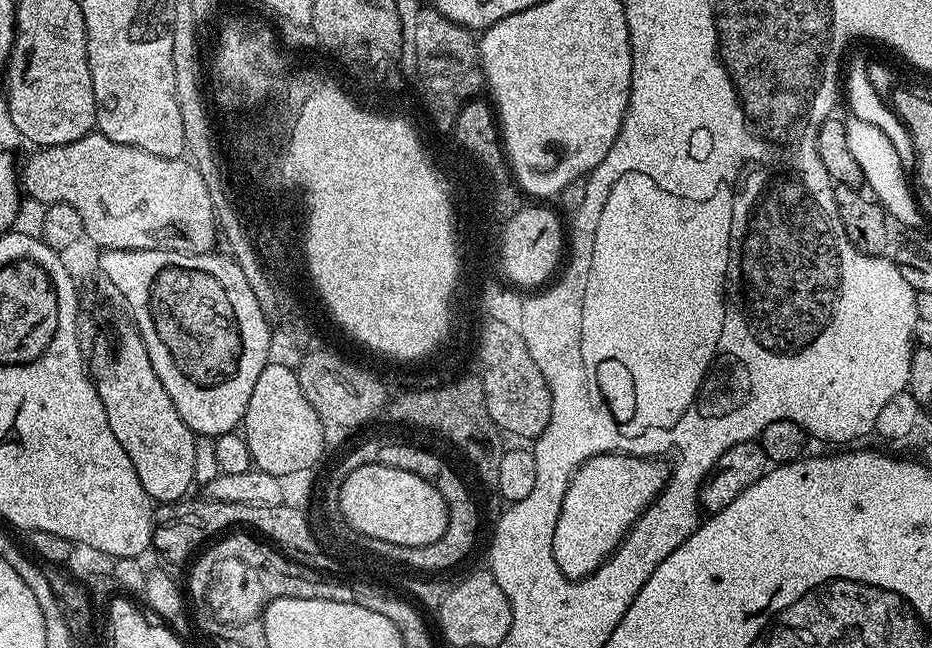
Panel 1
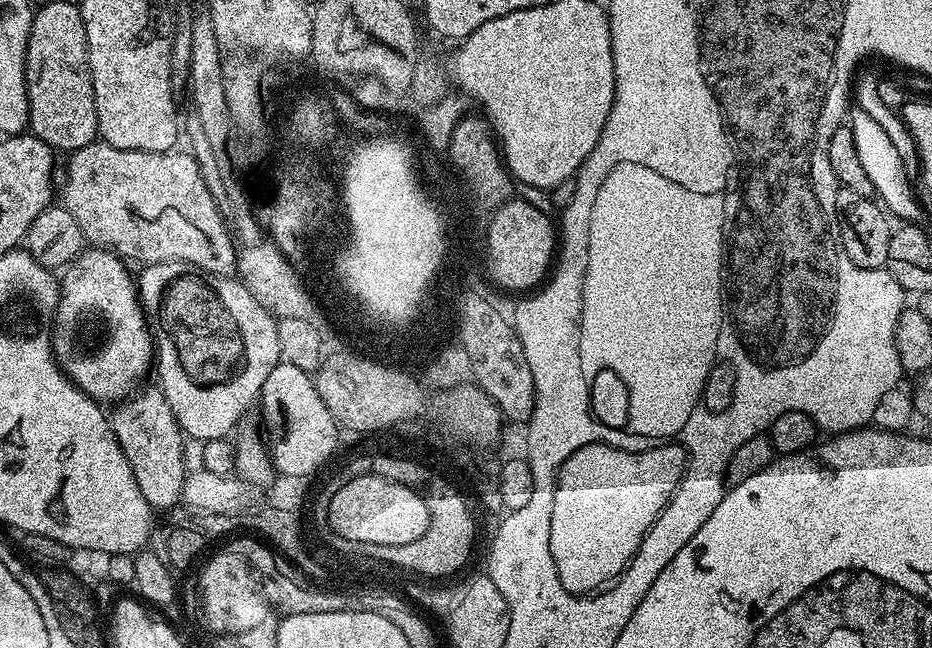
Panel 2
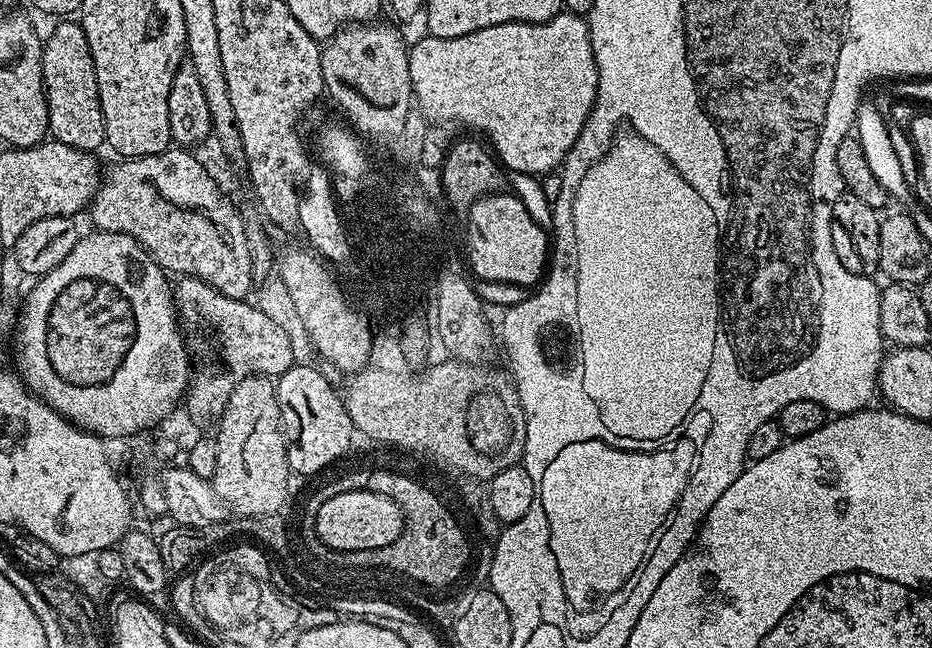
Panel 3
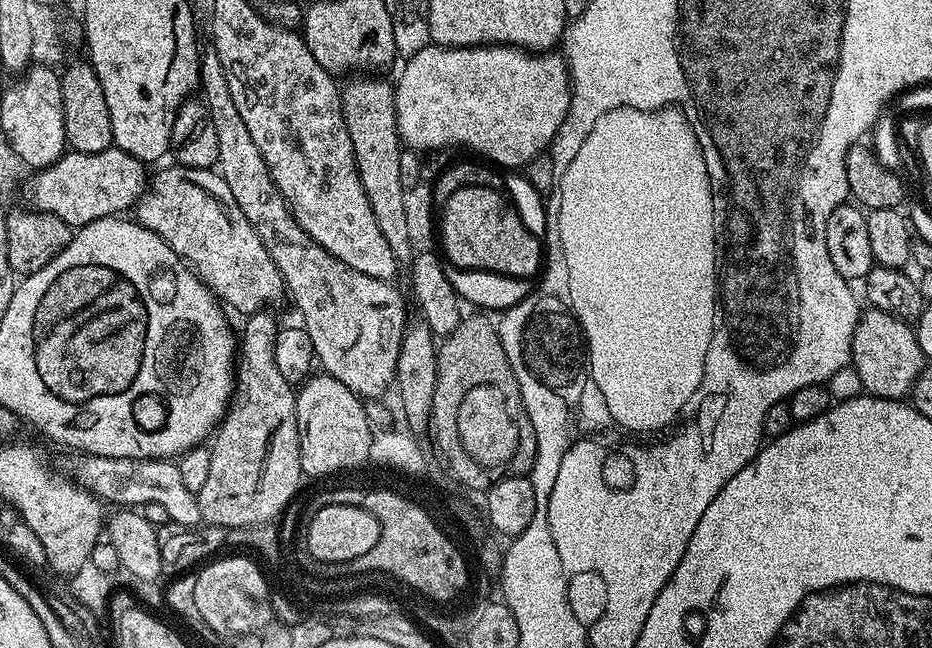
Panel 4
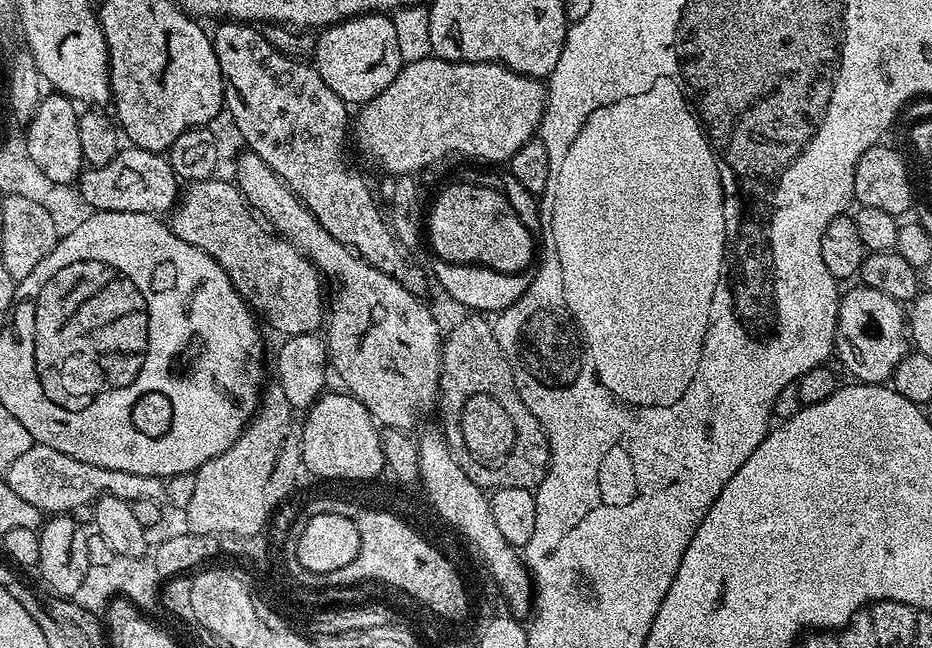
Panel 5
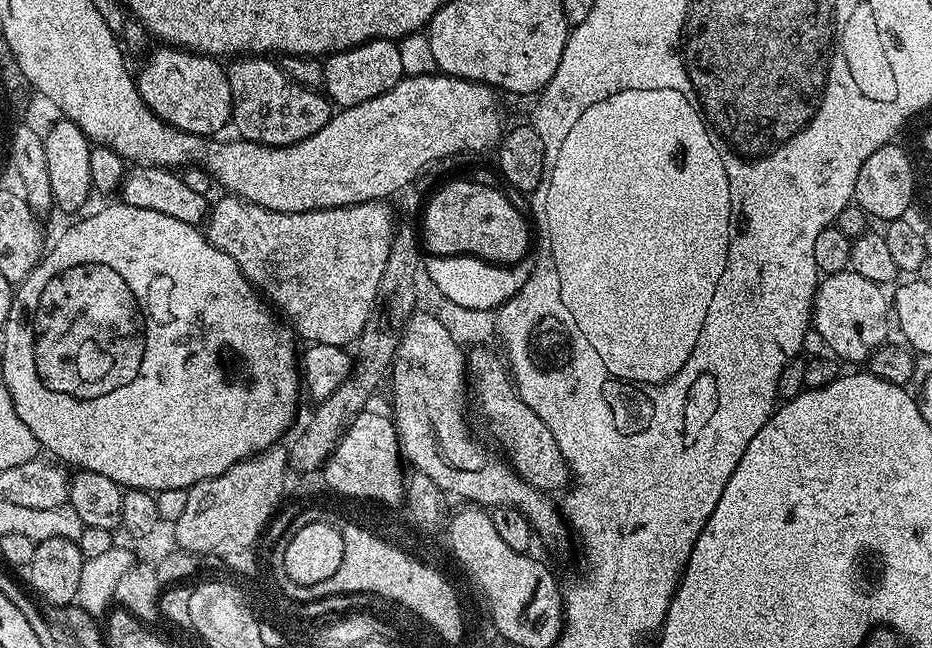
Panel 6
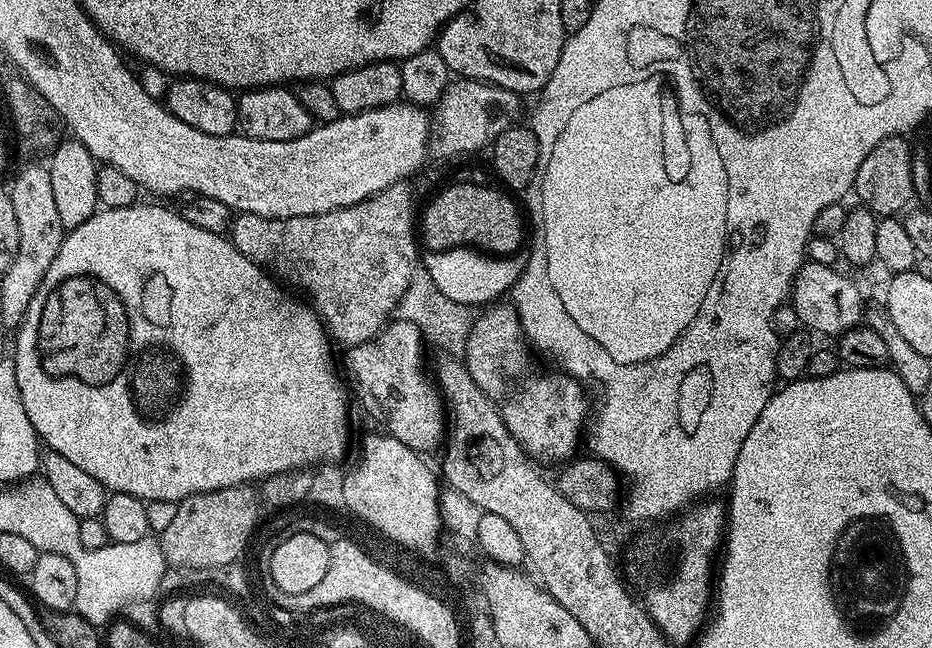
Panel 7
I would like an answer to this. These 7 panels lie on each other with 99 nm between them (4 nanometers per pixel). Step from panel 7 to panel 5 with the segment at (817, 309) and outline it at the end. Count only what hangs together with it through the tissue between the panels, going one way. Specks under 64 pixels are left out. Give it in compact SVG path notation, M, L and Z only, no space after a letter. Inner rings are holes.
M855 287L849 292L847 289L840 297L836 331L839 339L844 339L856 352L844 352L840 360L853 381L882 384L891 381L898 362L910 351L910 340L906 335L906 312L901 301L890 298L890 294L882 294L882 290Z

